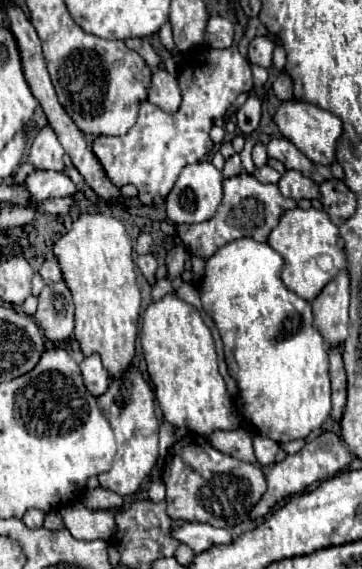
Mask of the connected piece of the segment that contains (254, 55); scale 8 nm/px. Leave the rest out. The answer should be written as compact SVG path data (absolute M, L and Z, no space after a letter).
M259 36L259 38L251 40L251 44L249 44L251 64L259 64L263 68L269 68L271 56L273 56L273 42L267 36Z

